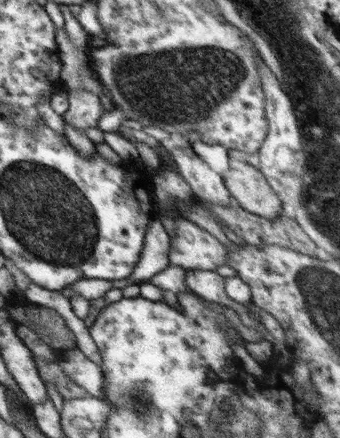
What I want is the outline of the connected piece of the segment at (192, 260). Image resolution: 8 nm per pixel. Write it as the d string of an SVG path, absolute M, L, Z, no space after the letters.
M179 218L174 221L175 237L171 240L169 263L185 271L200 270L216 272L218 267L229 266L228 249L205 231Z

